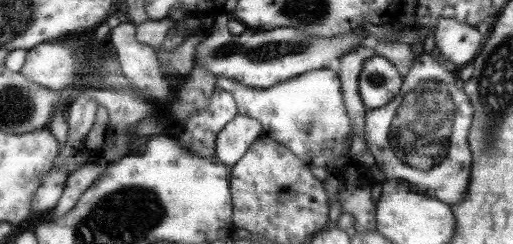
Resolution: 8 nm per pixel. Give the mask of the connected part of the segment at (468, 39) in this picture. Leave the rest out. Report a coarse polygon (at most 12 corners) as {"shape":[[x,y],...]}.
{"shape":[[437,20],[436,52],[456,69],[480,54],[486,39],[477,28]]}

